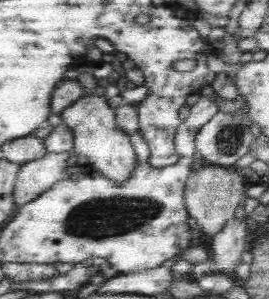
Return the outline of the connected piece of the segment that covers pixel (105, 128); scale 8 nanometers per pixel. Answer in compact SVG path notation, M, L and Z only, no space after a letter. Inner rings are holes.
M84 97L62 115L64 122L72 129L73 148L81 160L96 169L105 179L123 185L135 175L138 168L138 153L132 139L118 128L115 111L107 104L104 97Z

